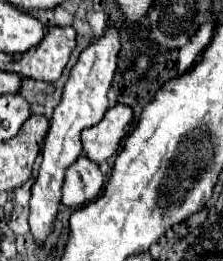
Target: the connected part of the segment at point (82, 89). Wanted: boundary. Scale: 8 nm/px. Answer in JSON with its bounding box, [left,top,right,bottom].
[29,23,121,245]

